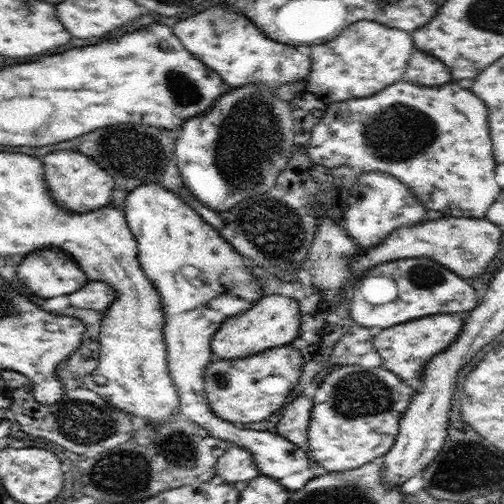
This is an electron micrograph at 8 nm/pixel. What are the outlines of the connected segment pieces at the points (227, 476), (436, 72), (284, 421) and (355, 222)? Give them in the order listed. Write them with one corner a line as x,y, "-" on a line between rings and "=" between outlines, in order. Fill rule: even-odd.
231,443
228,450
218,459
216,477
221,482
250,482
259,475
254,457
239,445
=
416,50
408,62
408,70
404,80
414,82
418,86
440,86
452,80
450,70
434,56
=
303,394
298,398
293,398
294,402
288,402
282,417
277,423
278,433
294,445
302,448
304,452
309,452
309,420
313,401
310,401
=
360,172
358,181
350,190
350,198
346,200
348,202
342,208
344,212
342,222
346,227
346,234
350,234
351,239
354,238
360,244
360,250
380,244
394,228
416,226
426,216
426,208
422,208
422,202
414,198
406,184
382,172

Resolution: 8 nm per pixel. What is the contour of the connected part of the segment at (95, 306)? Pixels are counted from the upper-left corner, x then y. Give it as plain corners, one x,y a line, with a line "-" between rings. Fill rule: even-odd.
89,280
80,290
69,294
70,305
81,309
106,311
114,303
115,290
100,281

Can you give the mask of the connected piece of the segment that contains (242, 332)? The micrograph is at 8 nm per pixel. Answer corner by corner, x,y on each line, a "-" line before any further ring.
275,293
263,297
246,312
236,314
236,322
230,317
221,324
211,340
212,361
246,358
266,349
288,345
298,336
301,327
300,304

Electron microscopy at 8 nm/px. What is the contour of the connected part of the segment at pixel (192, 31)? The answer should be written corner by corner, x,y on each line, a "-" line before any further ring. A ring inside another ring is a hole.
212,6
196,16
180,20
173,31
186,50
218,72
232,88
264,82
266,86
276,89
284,82
304,80
312,66
308,56
300,54
294,46
266,38
262,30
248,22
246,16
236,14
234,8
228,6

